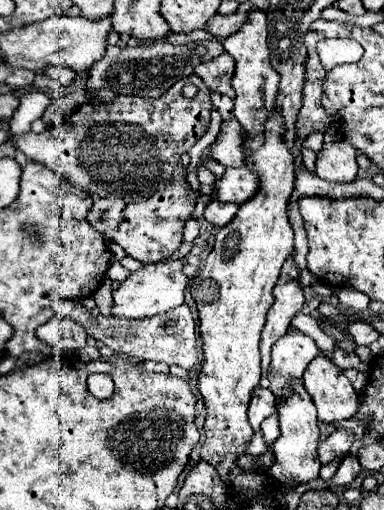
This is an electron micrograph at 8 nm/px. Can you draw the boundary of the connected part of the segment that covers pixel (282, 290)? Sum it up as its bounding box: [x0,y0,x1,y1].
[260,258,304,372]

